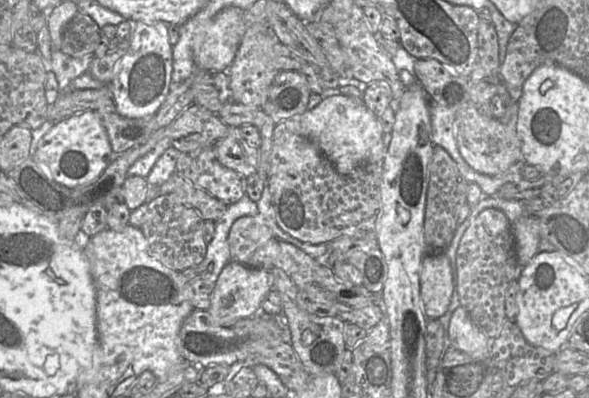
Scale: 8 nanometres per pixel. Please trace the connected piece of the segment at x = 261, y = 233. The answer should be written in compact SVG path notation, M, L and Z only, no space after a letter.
M259 213L240 217L232 224L228 235L231 261L251 268L272 270L279 240Z

